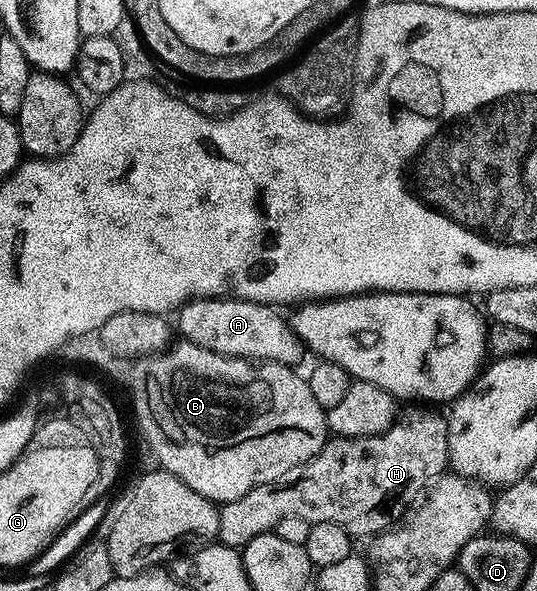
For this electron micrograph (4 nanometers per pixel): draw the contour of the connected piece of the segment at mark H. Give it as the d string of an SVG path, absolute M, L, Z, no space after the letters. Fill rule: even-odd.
M425 405L406 407L409 407L403 411L406 419L398 418L383 434L354 439L330 438L324 449L315 457L311 457L311 461L303 461L303 465L295 465L291 473L283 473L283 477L279 477L273 483L259 485L243 493L243 497L224 504L219 519L220 542L229 547L243 549L255 537L276 532L283 517L303 517L303 521L309 524L335 521L346 527L354 537L380 535L394 522L393 515L400 516L421 494L424 487L450 466L448 418L437 412L440 410L430 409Z

